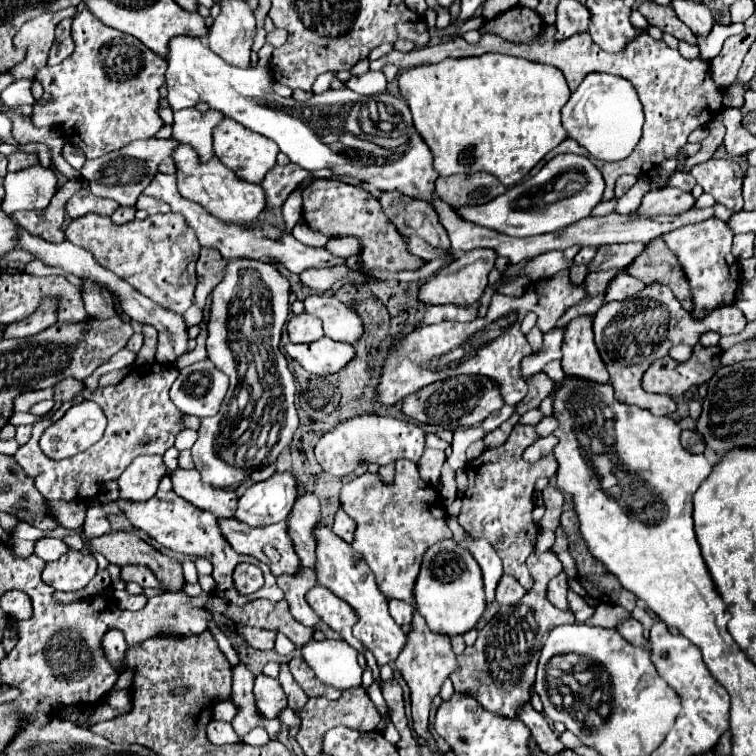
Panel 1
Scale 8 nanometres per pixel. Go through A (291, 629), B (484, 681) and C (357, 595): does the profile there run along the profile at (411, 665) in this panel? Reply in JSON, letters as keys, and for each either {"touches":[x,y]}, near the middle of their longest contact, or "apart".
{"A":"apart","B":{"touches":[457,666]},"C":{"touches":[403,648]}}

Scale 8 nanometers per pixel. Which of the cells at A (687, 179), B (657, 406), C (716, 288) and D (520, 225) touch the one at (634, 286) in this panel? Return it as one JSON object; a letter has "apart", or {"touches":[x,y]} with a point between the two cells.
{"A":"apart","B":{"touches":[626,298]},"C":"apart","D":"apart"}

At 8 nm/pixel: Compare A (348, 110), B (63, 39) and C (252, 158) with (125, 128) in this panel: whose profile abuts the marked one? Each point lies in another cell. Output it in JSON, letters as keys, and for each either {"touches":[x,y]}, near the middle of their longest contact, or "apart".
{"A":{"touches":[165,71]},"B":{"touches":[73,48]},"C":"apart"}

